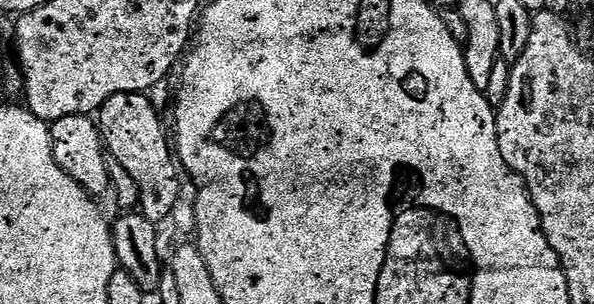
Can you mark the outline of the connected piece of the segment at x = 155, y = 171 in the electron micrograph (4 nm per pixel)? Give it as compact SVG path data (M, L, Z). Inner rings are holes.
M116 93L100 110L99 128L108 156L121 164L138 184L138 191L141 192L140 212L146 215L172 214L181 199L183 177L171 148L170 134L169 137L165 134L161 117L149 99L143 93Z

